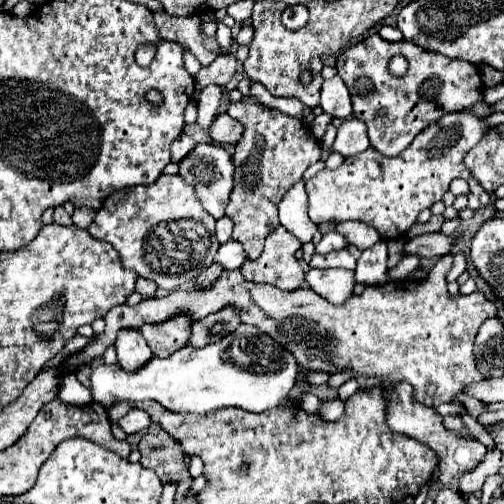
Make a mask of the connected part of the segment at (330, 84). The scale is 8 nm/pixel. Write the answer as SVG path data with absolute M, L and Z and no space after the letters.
M335 75L333 79L327 79L323 83L319 105L323 107L325 113L339 117L339 119L345 119L351 115L351 97L339 75Z

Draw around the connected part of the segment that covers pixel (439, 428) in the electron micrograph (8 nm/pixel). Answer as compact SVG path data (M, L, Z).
M391 383L387 389L391 393L391 401L389 401L389 409L387 409L387 423L389 423L389 427L395 433L405 433L405 435L409 435L413 439L419 439L421 443L425 443L425 445L429 445L431 449L437 451L437 455L439 455L437 479L443 485L449 485L459 475L463 475L465 471L473 469L475 465L479 465L483 461L483 457L487 453L487 447L483 443L479 443L477 439L469 439L469 437L463 437L459 433L455 435L455 431L449 431L443 425L443 417L435 409L415 401L413 387L409 383Z

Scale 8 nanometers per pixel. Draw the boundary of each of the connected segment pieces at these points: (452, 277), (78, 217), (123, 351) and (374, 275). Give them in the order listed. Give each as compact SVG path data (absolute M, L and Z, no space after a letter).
M457 253L457 255L453 257L453 267L451 267L451 271L447 273L447 275L449 275L449 281L457 281L457 277L459 277L465 269L467 269L467 257L465 257L465 253Z
M75 209L75 213L73 213L73 223L75 223L77 227L87 229L89 223L93 221L95 213L97 213L97 211L91 211L91 209Z
M121 329L115 341L115 349L119 365L127 367L129 371L135 371L135 367L141 367L147 357L153 357L151 349L147 347L143 335L137 329Z
M381 241L381 245L375 245L371 249L365 249L357 261L355 269L357 283L375 285L387 281L387 243Z

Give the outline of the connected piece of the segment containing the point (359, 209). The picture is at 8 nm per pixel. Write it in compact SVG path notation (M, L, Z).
M465 111L449 113L421 131L397 157L383 157L369 147L367 151L345 159L335 171L323 169L309 179L309 219L317 225L325 221L361 221L377 229L383 239L405 235L423 209L441 201L451 179L467 179L471 175L463 165L463 157L481 141L485 131L479 117Z

